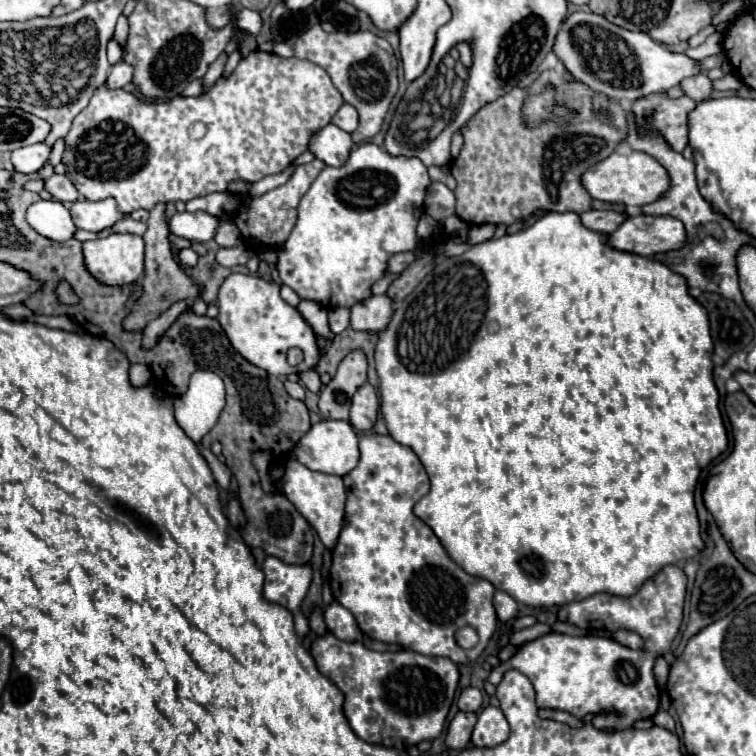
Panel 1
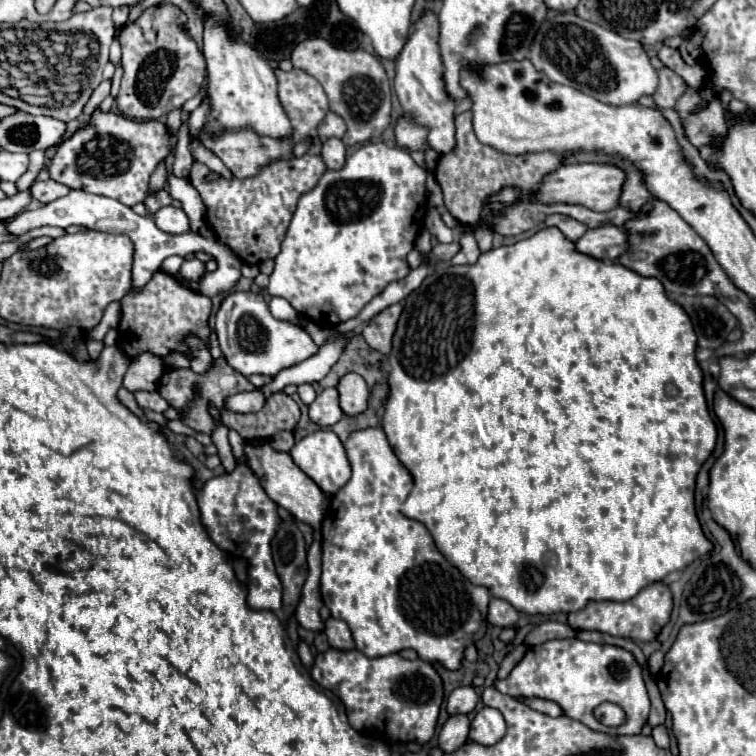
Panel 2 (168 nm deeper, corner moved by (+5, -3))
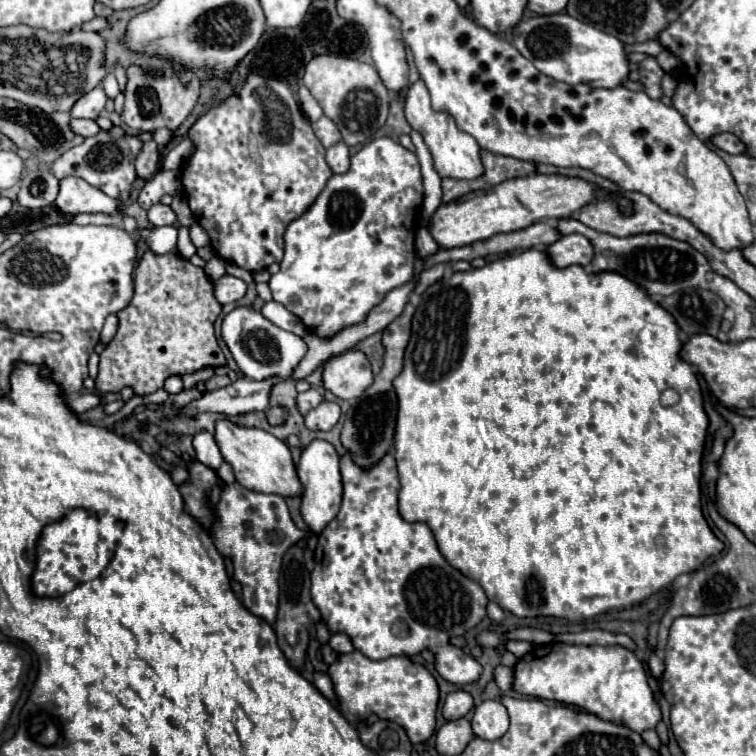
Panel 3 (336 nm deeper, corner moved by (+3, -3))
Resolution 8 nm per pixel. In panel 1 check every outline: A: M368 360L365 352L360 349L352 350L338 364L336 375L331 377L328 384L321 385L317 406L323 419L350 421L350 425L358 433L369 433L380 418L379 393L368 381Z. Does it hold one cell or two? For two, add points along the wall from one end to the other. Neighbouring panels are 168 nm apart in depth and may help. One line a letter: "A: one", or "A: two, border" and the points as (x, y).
A: two, border (368, 383), (362, 386), (351, 398), (348, 412), (349, 420)

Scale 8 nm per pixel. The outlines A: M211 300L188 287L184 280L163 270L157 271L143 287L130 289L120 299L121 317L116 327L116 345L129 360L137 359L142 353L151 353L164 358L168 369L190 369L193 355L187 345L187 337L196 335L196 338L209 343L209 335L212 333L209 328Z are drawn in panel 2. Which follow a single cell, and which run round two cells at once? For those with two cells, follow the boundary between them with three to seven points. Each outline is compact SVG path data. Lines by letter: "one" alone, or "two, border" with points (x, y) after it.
A: two, border (163, 357), (172, 351), (177, 351), (189, 360)

